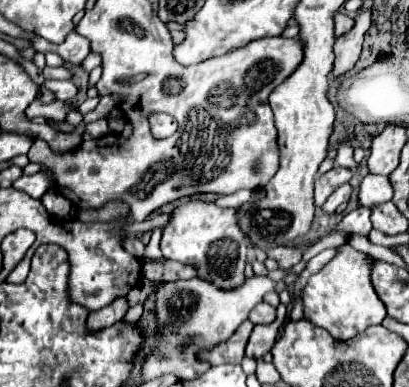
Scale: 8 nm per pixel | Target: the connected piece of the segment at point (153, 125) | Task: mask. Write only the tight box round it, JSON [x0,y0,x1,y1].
[149,113,178,139]

